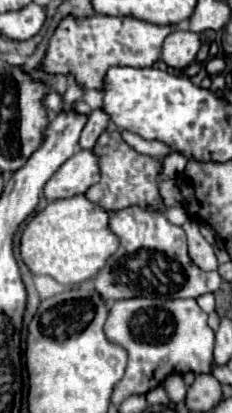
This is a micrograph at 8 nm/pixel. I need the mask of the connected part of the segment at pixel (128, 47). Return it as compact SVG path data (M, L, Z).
M66 16L60 20L54 36L50 38L42 70L48 74L72 74L82 90L102 90L106 70L110 66L152 66L160 58L164 38L172 32L172 26L156 26L132 16L90 16L74 18Z

